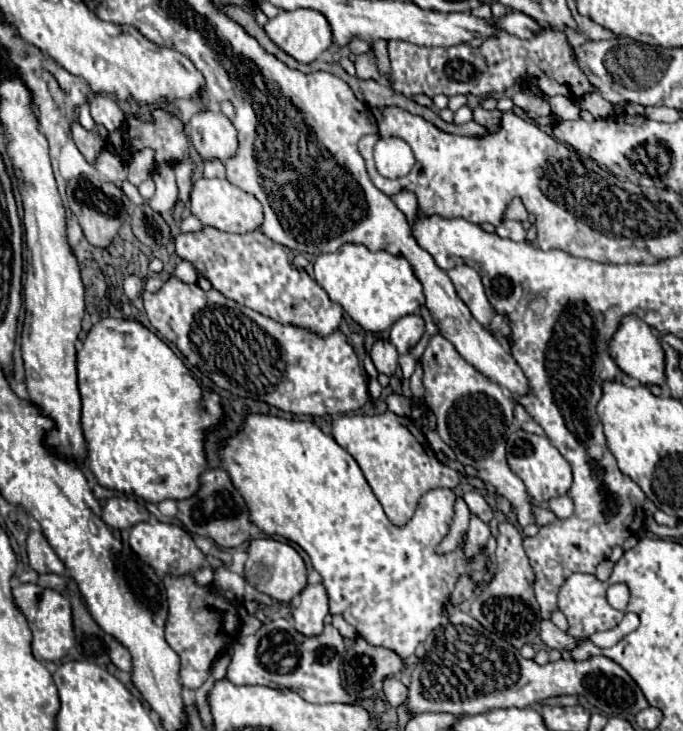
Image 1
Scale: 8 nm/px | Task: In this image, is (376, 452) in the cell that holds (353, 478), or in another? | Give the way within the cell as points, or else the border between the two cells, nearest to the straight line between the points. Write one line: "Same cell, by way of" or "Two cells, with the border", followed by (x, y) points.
Two cells, with the border (331, 435), (335, 442), (343, 450), (349, 452), (357, 461), (369, 486), (371, 486), (371, 490), (373, 490), (373, 494), (381, 503), (389, 520)

